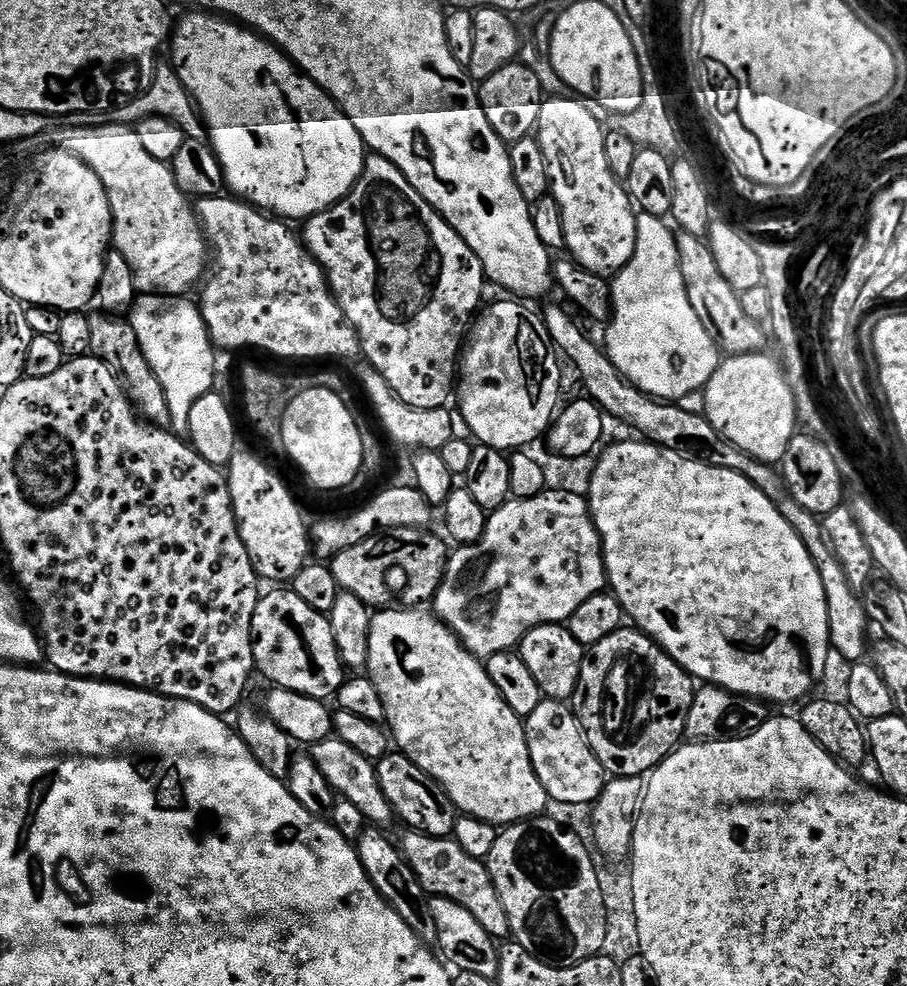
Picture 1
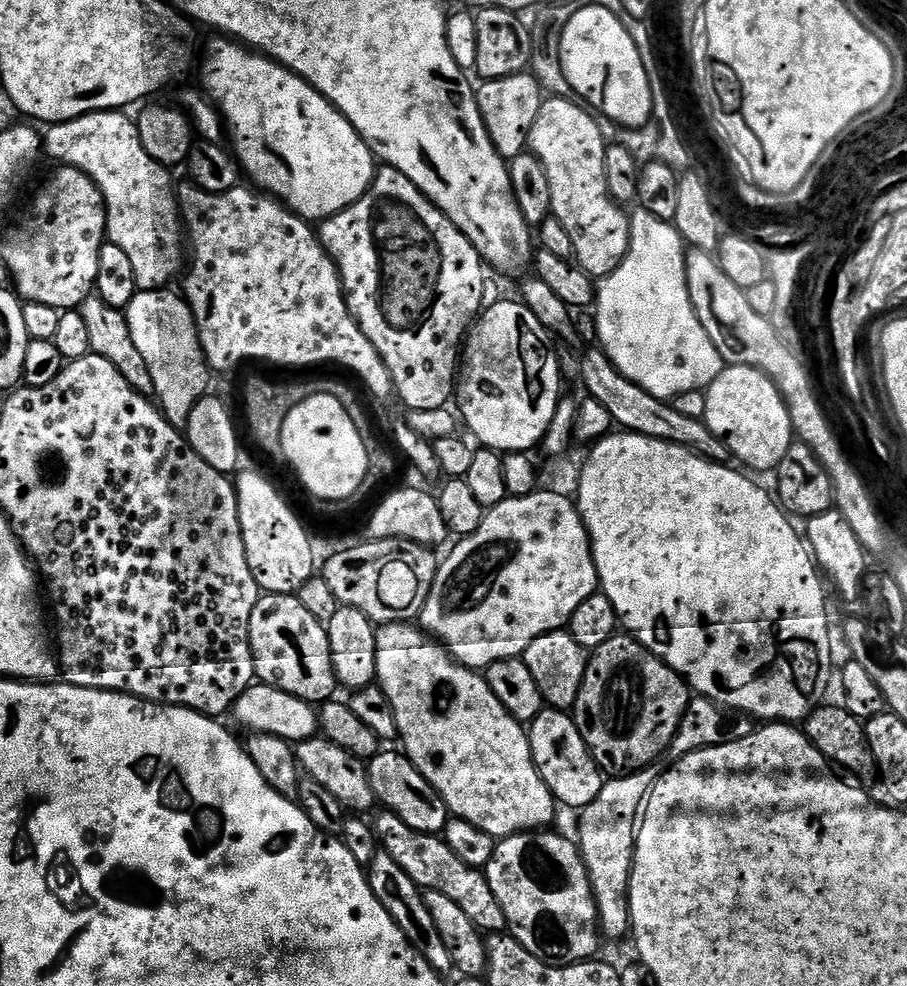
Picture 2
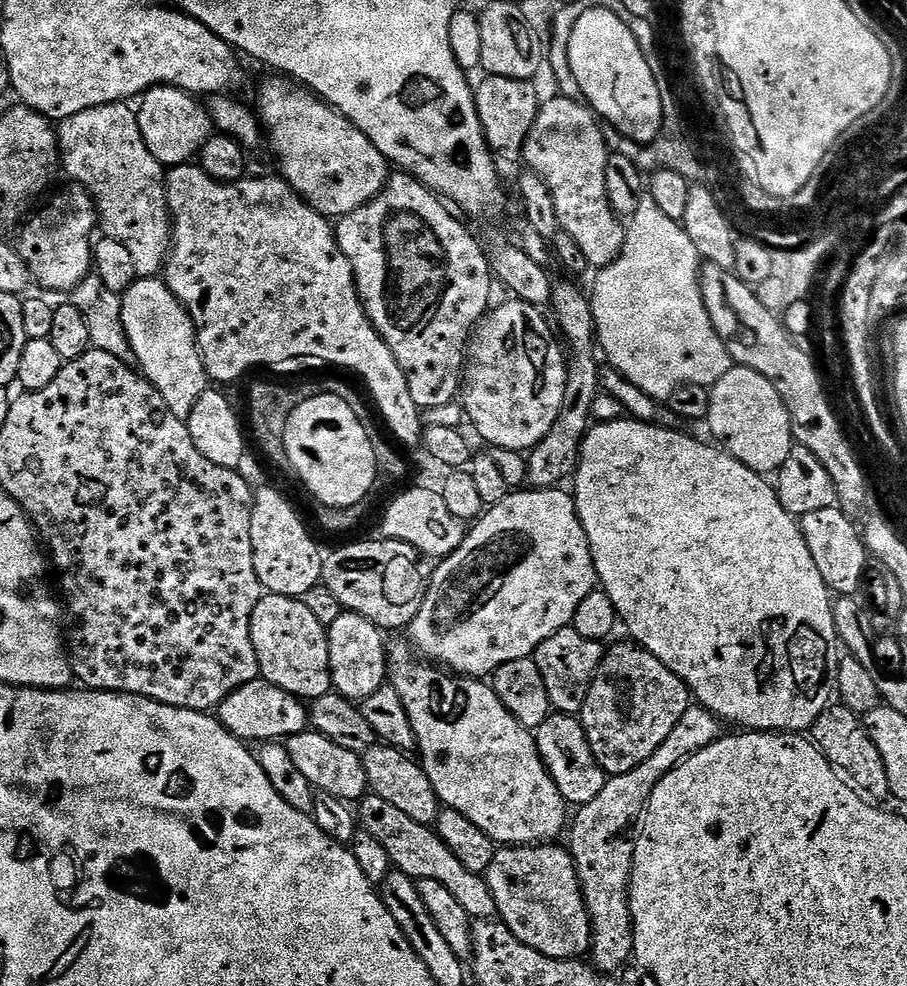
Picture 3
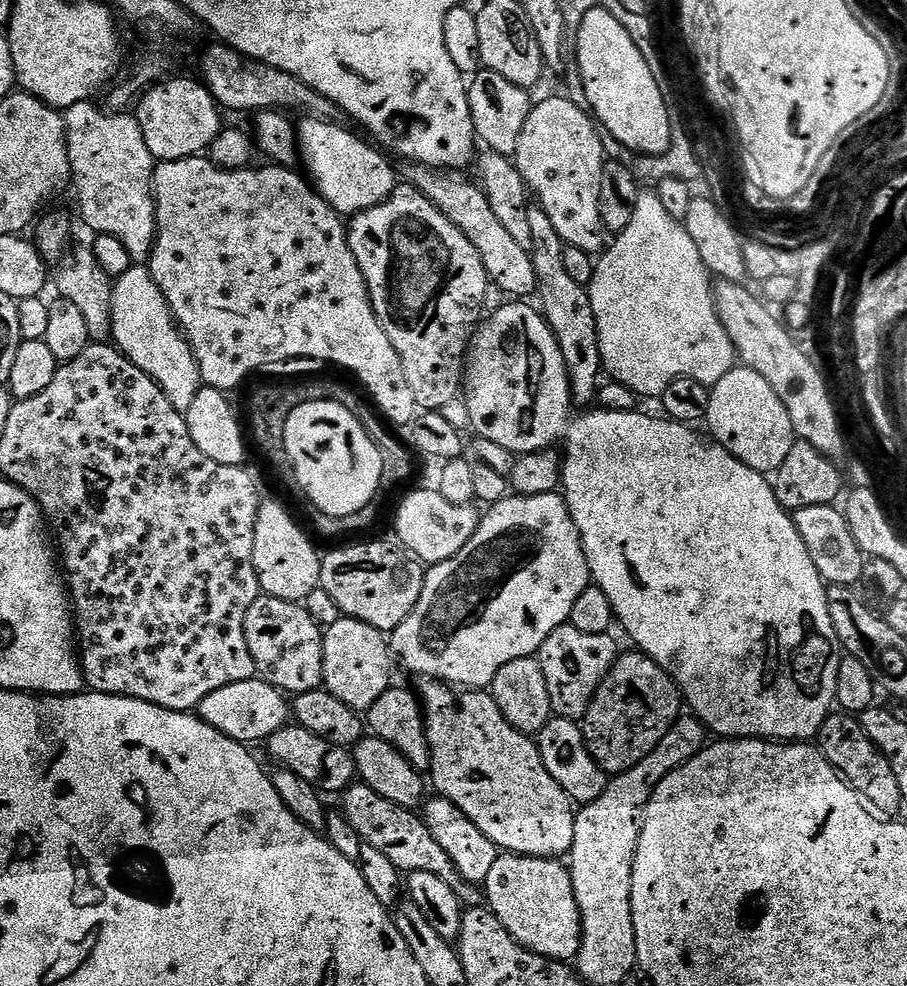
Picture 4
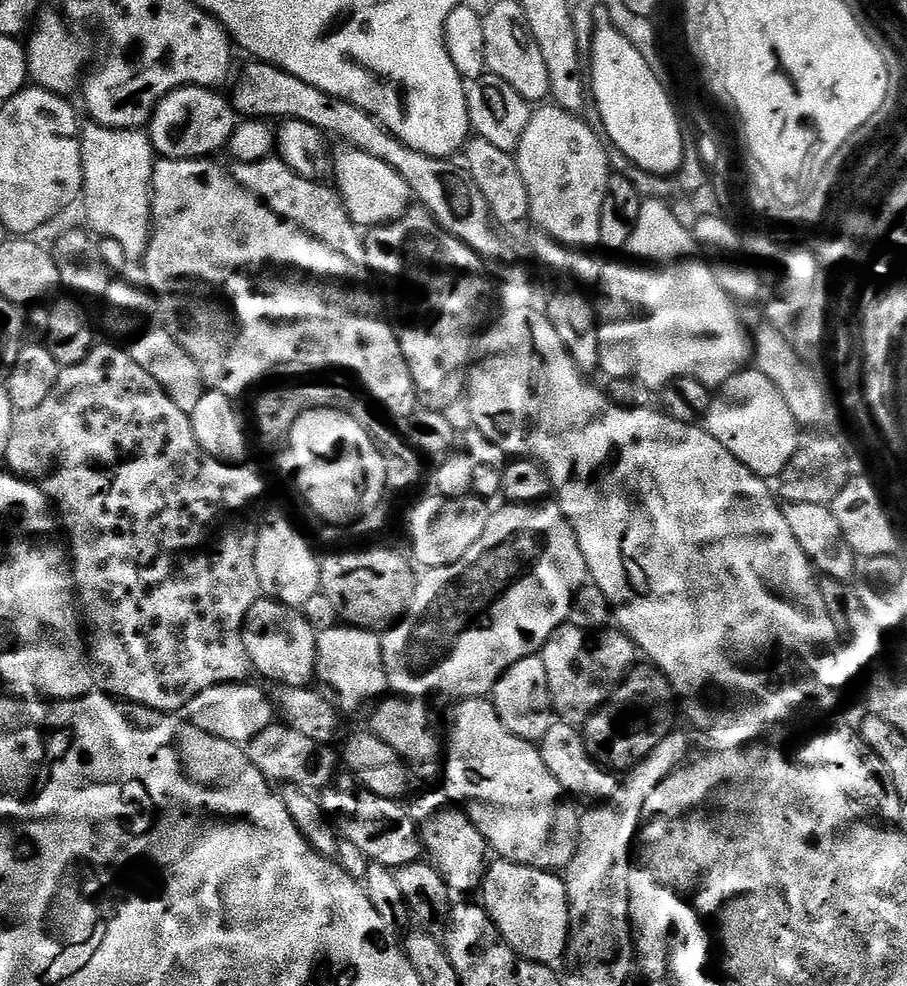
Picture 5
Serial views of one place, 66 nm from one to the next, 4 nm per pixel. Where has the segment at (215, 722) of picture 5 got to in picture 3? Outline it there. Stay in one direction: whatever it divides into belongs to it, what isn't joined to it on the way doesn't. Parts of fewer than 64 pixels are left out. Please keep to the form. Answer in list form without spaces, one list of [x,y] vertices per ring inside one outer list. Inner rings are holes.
[[[262,678],[238,687],[216,709],[216,716],[225,729],[245,742],[276,742],[307,731],[310,714],[299,697],[282,690]]]

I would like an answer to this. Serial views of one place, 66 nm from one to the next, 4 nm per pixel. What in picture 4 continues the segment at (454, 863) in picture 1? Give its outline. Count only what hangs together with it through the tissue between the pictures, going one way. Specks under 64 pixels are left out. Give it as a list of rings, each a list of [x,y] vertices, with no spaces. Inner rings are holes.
[[[354,782],[349,788],[344,789],[342,799],[344,799],[342,815],[359,834],[361,841],[374,846],[374,850],[386,854],[386,858],[390,858],[390,862],[394,862],[394,866],[399,868],[401,873],[426,871],[429,874],[436,874],[450,886],[465,909],[479,908],[485,903],[485,893],[477,885],[461,878],[454,862],[450,862],[442,846],[434,842],[434,834],[430,834],[423,819],[415,811],[400,809],[397,804],[382,798],[382,794],[370,790],[370,786],[362,782]]]

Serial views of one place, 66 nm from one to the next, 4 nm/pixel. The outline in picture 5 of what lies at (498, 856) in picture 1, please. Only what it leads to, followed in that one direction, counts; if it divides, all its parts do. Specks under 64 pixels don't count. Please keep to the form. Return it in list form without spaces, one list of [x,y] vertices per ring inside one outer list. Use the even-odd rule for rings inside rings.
[[[493,859],[482,885],[482,906],[500,932],[500,937],[519,954],[521,960],[533,960],[535,964],[556,966],[565,959],[570,934],[570,906],[563,875],[546,868],[515,864],[512,860]]]

